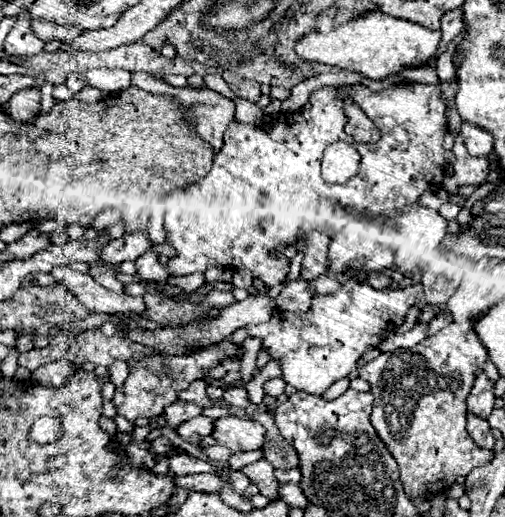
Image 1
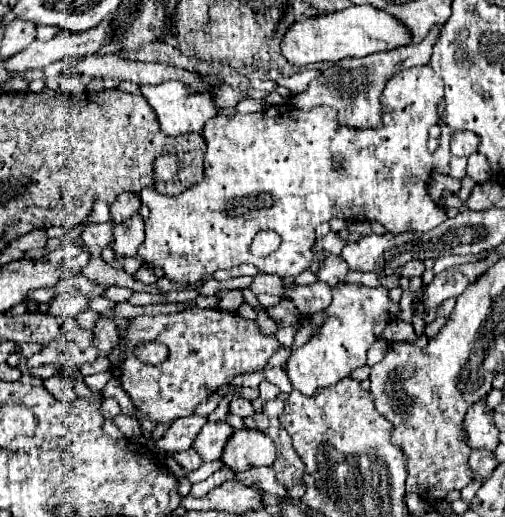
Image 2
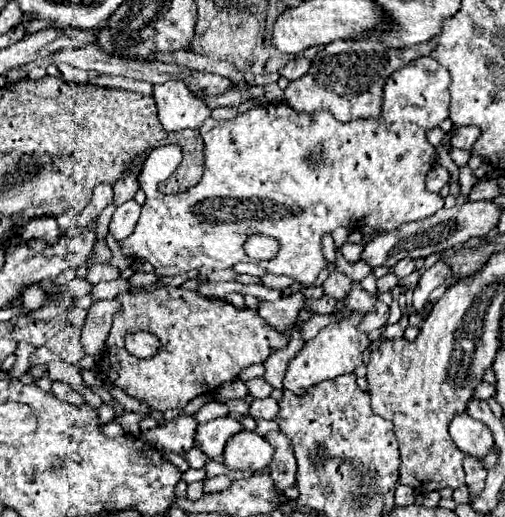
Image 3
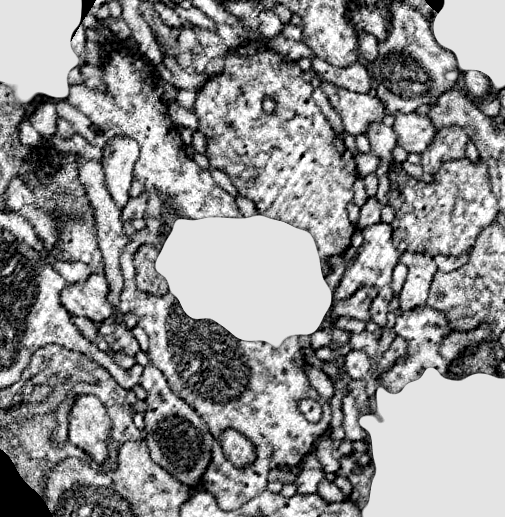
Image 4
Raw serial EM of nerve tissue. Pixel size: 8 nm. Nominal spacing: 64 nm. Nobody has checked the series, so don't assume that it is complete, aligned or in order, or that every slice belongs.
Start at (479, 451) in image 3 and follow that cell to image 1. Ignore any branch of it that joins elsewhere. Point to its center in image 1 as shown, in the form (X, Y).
(480, 402)

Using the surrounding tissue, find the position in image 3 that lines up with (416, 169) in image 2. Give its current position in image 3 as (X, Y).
(418, 163)

